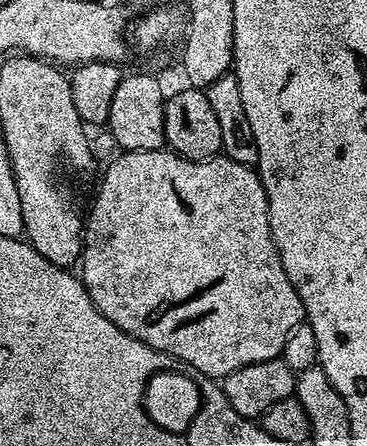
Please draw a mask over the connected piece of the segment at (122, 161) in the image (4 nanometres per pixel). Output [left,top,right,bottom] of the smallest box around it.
[82,148,305,380]

